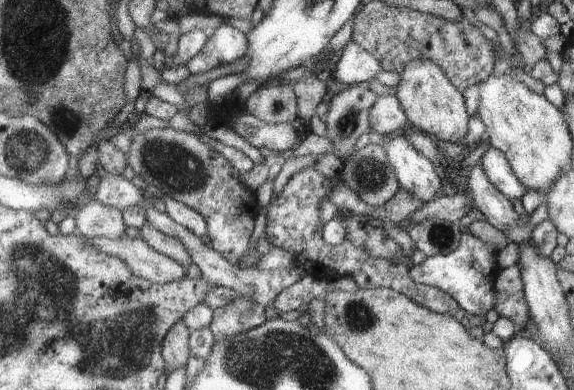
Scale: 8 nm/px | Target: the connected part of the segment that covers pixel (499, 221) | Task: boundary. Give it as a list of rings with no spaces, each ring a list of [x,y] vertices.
[[[482,161],[469,166],[466,174],[474,194],[476,208],[486,217],[486,221],[500,231],[508,231],[520,225],[520,215],[512,207],[514,203],[504,193],[500,193],[488,179]]]

